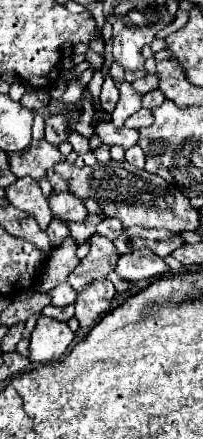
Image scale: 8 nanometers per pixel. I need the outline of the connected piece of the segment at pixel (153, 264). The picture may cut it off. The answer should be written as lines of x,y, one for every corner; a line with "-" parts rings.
135,250
119,258
115,272
123,280
139,282
139,280
153,280
169,274
169,266
161,256
153,254
151,250

